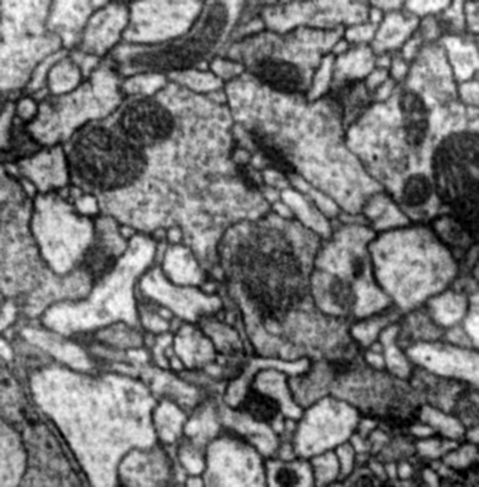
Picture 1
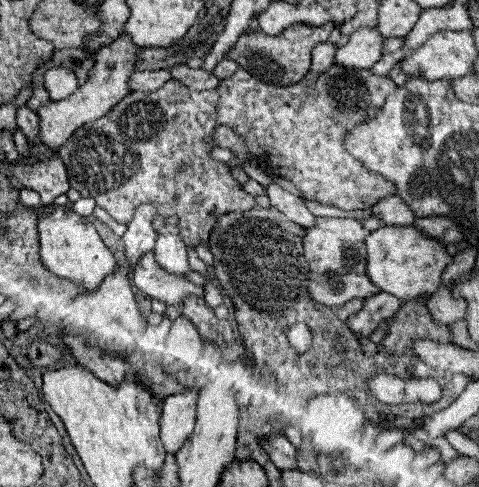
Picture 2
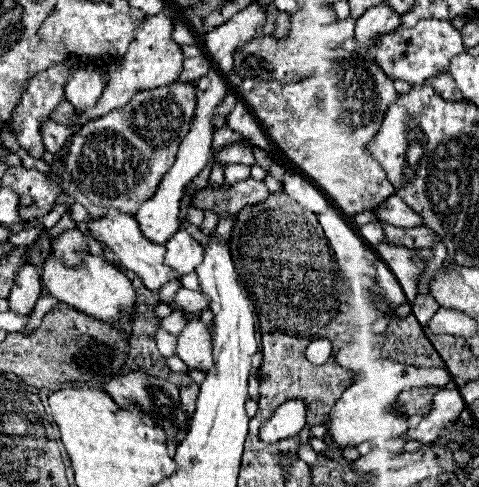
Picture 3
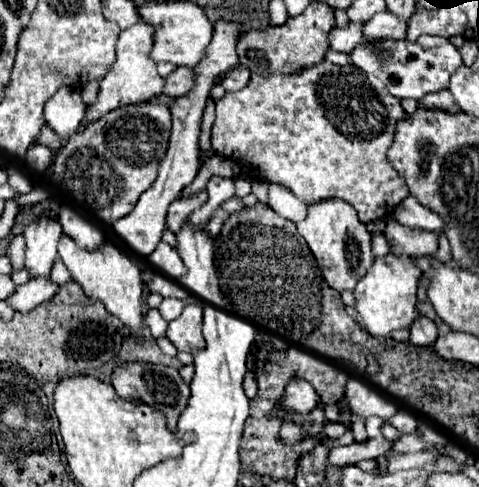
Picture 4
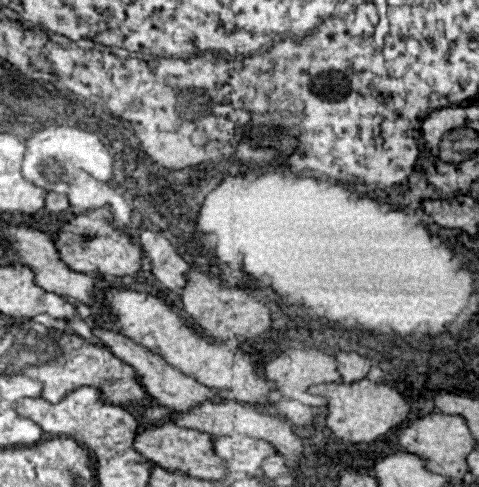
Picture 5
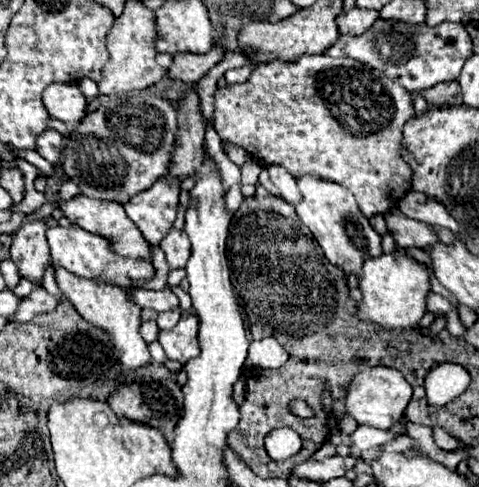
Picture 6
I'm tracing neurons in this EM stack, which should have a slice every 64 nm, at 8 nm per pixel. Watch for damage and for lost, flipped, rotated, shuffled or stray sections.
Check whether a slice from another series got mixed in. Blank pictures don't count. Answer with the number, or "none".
5

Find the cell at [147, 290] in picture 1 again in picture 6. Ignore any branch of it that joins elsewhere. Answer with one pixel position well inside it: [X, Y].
[105, 218]

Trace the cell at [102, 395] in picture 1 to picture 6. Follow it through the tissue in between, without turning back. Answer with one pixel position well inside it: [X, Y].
[100, 457]

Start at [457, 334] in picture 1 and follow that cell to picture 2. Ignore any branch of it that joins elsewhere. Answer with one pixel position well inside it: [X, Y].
[459, 332]

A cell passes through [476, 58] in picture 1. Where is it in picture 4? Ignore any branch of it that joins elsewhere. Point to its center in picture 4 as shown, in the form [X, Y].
[409, 70]

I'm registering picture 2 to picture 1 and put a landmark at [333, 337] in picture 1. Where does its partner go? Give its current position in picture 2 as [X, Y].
[324, 328]

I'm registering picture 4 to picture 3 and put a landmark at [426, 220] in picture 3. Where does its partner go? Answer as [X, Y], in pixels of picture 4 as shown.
[436, 223]

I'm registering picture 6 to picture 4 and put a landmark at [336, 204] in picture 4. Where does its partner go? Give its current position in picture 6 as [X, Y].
[336, 192]

